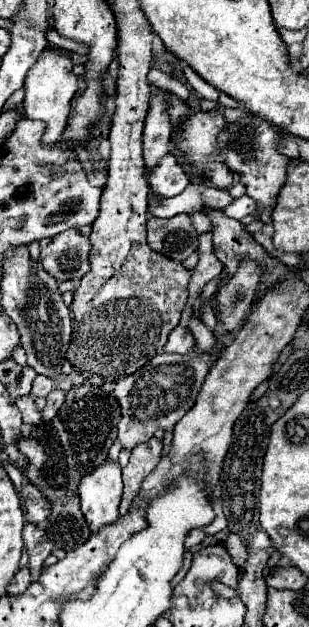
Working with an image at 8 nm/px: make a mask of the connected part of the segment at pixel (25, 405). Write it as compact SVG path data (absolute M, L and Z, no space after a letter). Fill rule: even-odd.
M32 396L16 400L16 406L18 406L18 410L22 412L26 424L30 424L30 426L34 426L34 424L42 424L42 414L40 414L40 410L36 408Z

